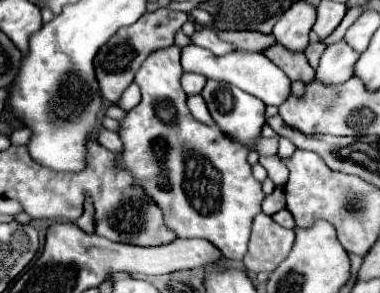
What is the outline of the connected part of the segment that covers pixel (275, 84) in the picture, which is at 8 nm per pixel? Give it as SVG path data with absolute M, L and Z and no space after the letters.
M188 44L182 48L180 62L182 62L184 72L196 72L206 78L216 78L226 84L232 84L232 86L255 96L258 100L262 100L266 106L280 106L286 100L286 96L290 96L290 78L262 54L230 52L226 56L214 56L210 50Z

